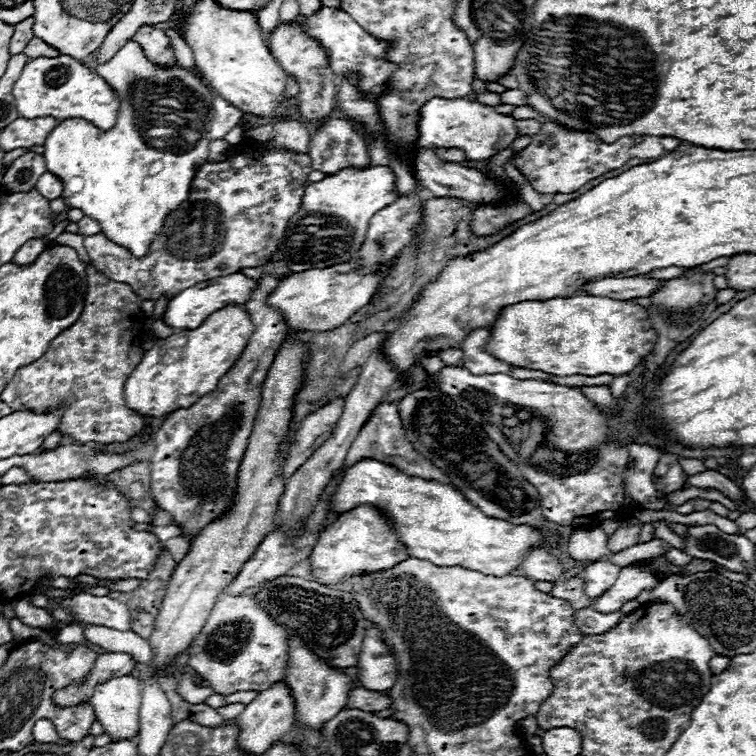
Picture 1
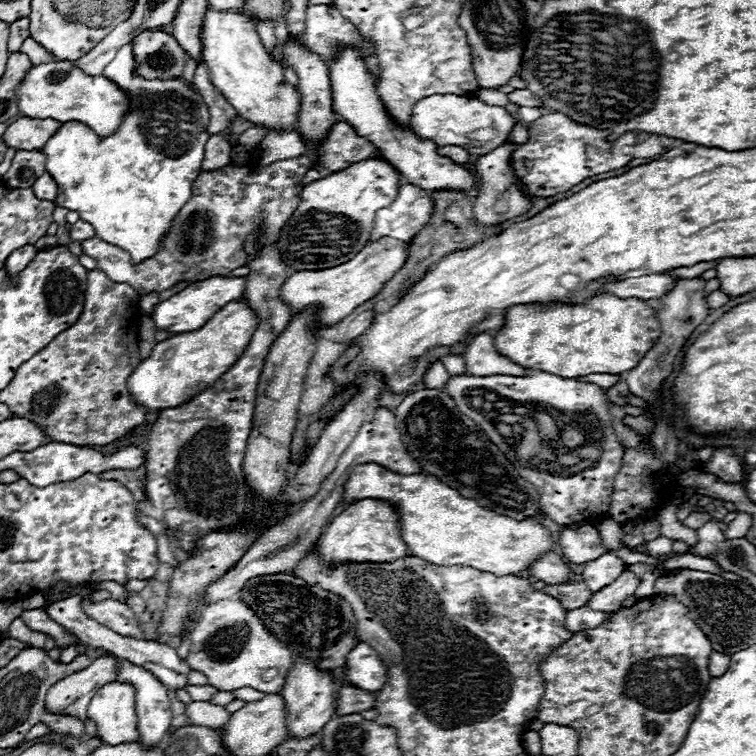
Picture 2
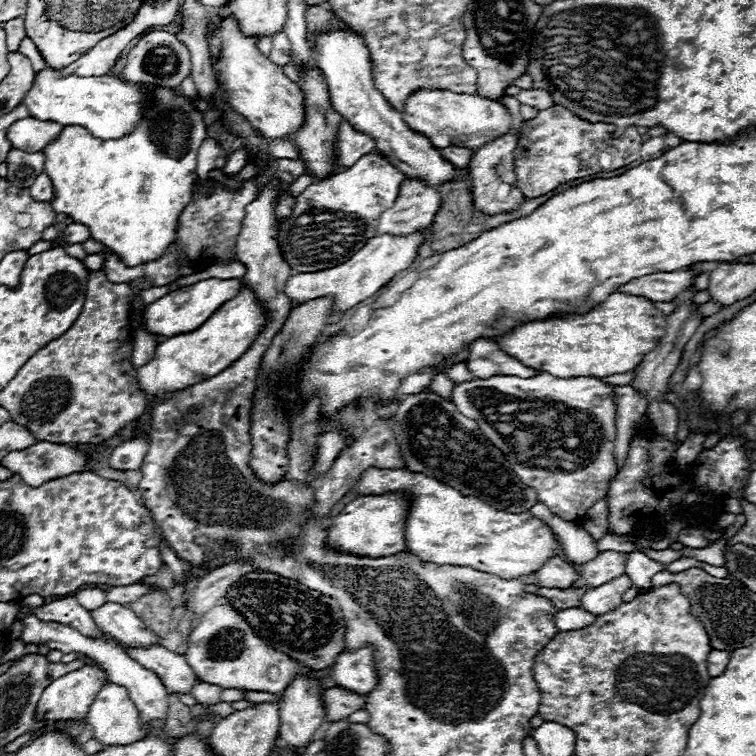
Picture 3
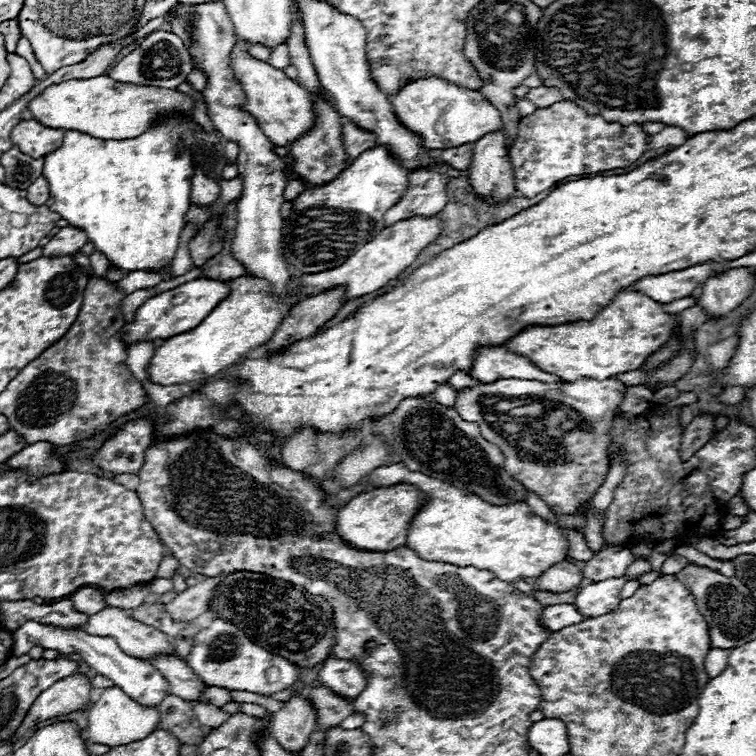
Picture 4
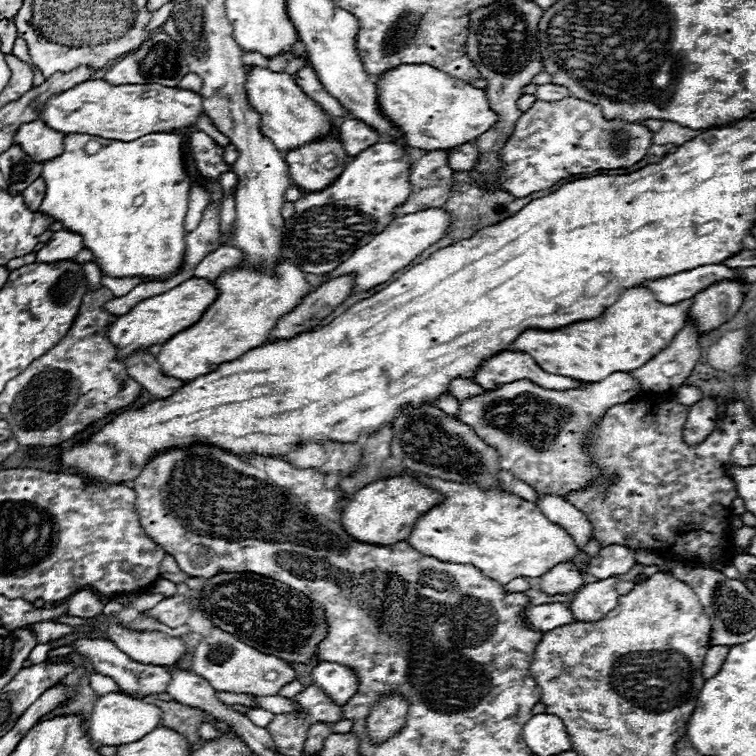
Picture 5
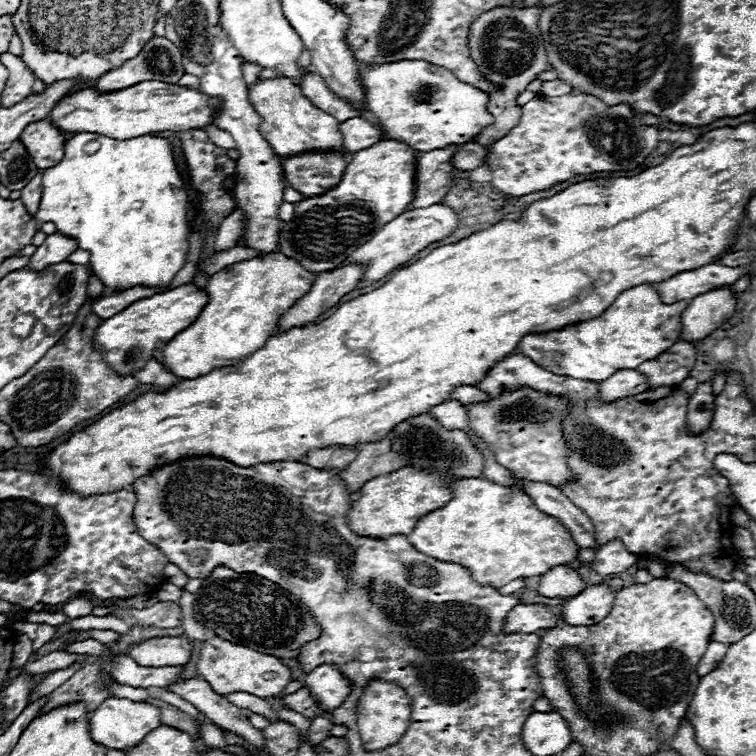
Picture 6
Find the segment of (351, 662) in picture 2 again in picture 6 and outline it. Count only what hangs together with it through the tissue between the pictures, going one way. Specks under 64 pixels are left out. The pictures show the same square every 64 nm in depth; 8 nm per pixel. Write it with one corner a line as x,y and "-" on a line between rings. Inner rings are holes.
318,666
314,668
306,680
304,686
312,692
312,696
316,696
316,700
320,700
320,704
324,704
324,708
338,708
346,696
350,694
350,682
340,674
340,670
336,666

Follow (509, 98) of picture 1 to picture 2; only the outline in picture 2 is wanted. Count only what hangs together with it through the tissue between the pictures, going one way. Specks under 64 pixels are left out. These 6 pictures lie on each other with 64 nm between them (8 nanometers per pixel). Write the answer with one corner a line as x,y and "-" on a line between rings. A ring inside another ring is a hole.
514,90
514,92
508,94
508,98
510,98
510,102
514,102
514,104
518,104
518,106
524,106
524,104
528,104
528,106
532,106
532,108
542,106
542,100
536,98
536,96
534,96
532,92
528,92
528,90

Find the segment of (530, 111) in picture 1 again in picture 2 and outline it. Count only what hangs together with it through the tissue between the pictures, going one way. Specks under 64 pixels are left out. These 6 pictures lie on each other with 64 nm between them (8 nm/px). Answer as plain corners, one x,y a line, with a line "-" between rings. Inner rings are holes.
520,106
518,108
518,118
522,122
534,122
536,118
540,118
544,114
542,108
526,108
526,106

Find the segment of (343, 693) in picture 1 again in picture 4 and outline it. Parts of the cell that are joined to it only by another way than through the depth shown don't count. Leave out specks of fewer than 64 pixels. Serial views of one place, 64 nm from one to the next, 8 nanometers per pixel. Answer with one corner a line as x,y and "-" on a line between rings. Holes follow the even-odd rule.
298,694
290,698
282,710
274,714
270,734
286,752
302,752
310,734
316,730
316,712
310,702

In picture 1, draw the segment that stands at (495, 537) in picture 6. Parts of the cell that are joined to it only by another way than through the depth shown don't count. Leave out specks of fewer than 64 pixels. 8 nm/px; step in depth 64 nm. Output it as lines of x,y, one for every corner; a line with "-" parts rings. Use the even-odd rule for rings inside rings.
360,460
346,468
330,508
342,514
360,504
382,508
392,518
398,540
408,548
408,556
430,560
436,566
464,566
482,574
506,576
522,564
532,548
546,546
544,534
538,528
486,516
452,486
408,476
378,460

